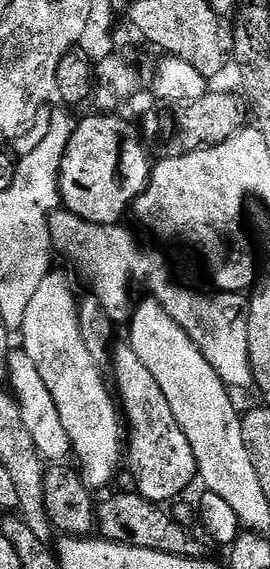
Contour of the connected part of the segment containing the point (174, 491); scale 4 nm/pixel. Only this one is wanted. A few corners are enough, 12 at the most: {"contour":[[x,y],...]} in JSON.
{"contour":[[113,348],[121,414],[134,403],[137,494],[166,505],[198,462],[156,377]]}

